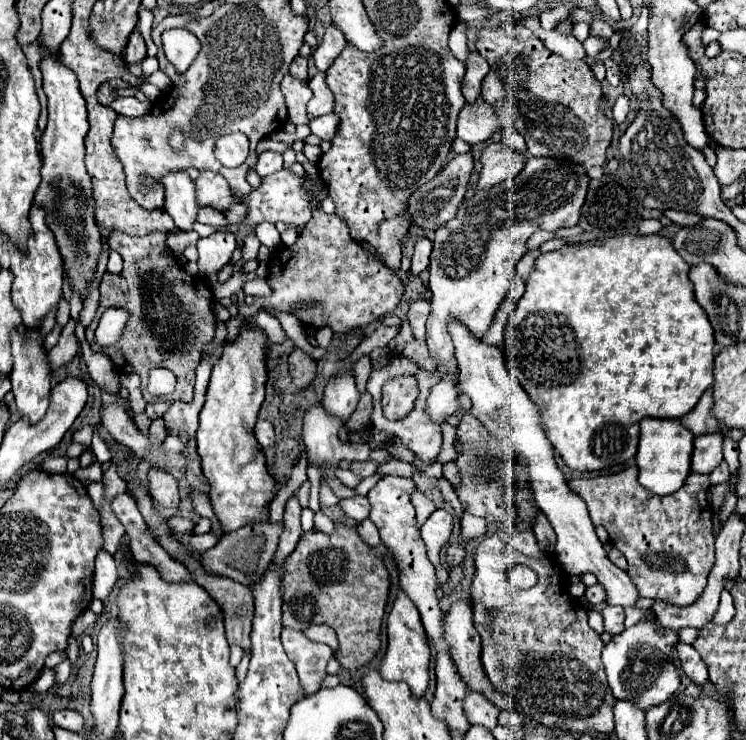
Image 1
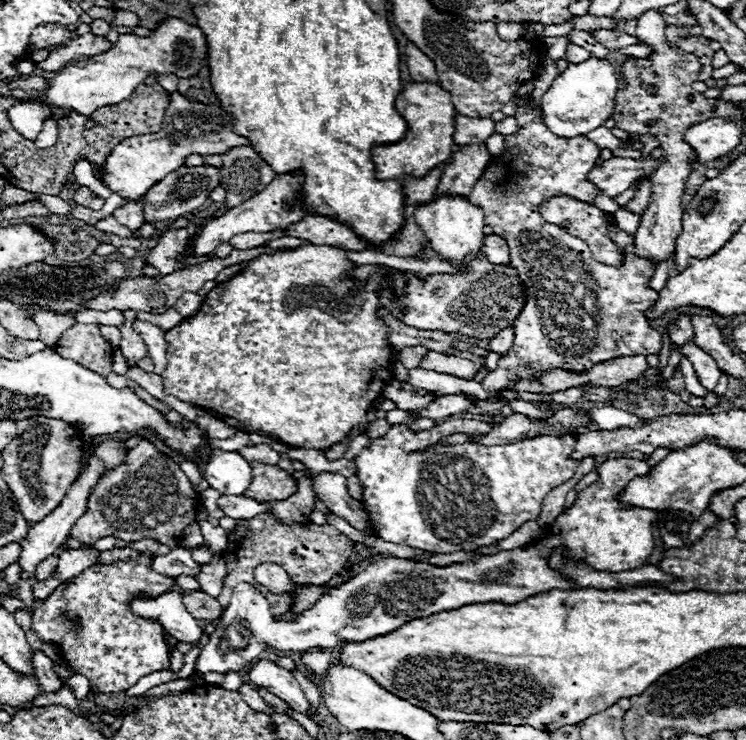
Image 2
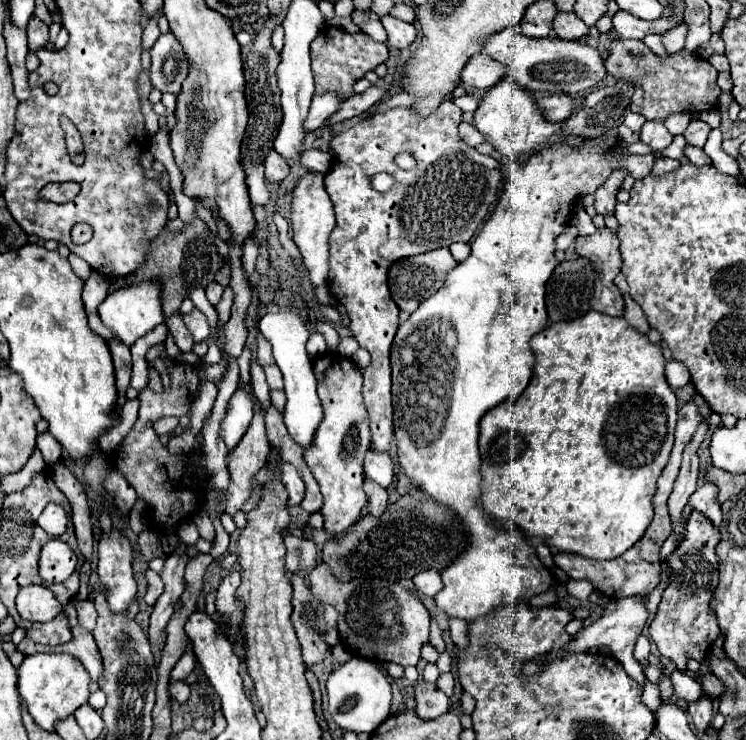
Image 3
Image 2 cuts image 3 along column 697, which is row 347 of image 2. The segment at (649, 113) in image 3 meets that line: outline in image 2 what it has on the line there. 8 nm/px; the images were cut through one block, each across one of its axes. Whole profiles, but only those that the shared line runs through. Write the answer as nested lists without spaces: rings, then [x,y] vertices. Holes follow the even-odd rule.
[[[74,324],[60,336],[54,350],[60,352],[60,356],[64,356],[68,360],[76,360],[76,364],[84,364],[84,368],[92,368],[92,372],[100,372],[100,376],[108,376],[112,372],[110,358],[114,356],[114,348],[108,340],[104,340],[100,336],[98,326],[94,326],[94,324]]]

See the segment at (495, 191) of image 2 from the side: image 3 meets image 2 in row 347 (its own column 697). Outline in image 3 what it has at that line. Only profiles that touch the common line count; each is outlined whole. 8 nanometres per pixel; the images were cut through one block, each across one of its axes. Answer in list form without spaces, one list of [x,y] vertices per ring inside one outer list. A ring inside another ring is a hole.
[[[692,512],[686,524],[684,540],[664,560],[670,578],[662,594],[660,608],[648,626],[648,634],[658,646],[660,654],[676,662],[678,670],[686,670],[688,660],[702,662],[712,642],[720,636],[720,628],[716,628],[716,616],[708,612],[712,592],[716,590],[718,584],[718,558],[716,558],[718,542],[720,534],[714,530],[712,522],[704,514]],[[680,622],[692,622],[692,624],[680,624]]]

